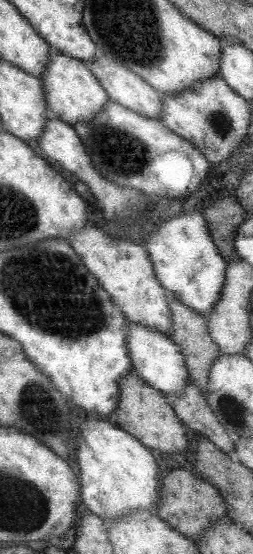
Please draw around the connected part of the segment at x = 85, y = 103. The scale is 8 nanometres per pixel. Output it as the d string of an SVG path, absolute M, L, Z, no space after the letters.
M57 49L51 53L51 63L42 80L49 109L59 119L73 126L85 120L92 120L111 100L105 86L102 86L100 79L89 69L85 61L62 54Z

